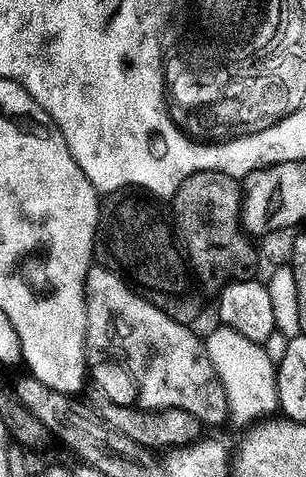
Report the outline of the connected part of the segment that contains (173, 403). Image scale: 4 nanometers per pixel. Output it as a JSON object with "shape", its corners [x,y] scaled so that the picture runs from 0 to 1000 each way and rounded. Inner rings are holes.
{"shape":[[[304,551],[275,595],[291,709],[340,732],[392,732],[408,751],[392,748],[425,761],[441,784],[454,855],[592,857],[621,862],[670,893],[725,889],[752,874],[745,830],[686,761],[663,713],[641,709],[611,679],[575,675],[484,623],[454,618],[471,621],[395,574],[337,551]]]}

